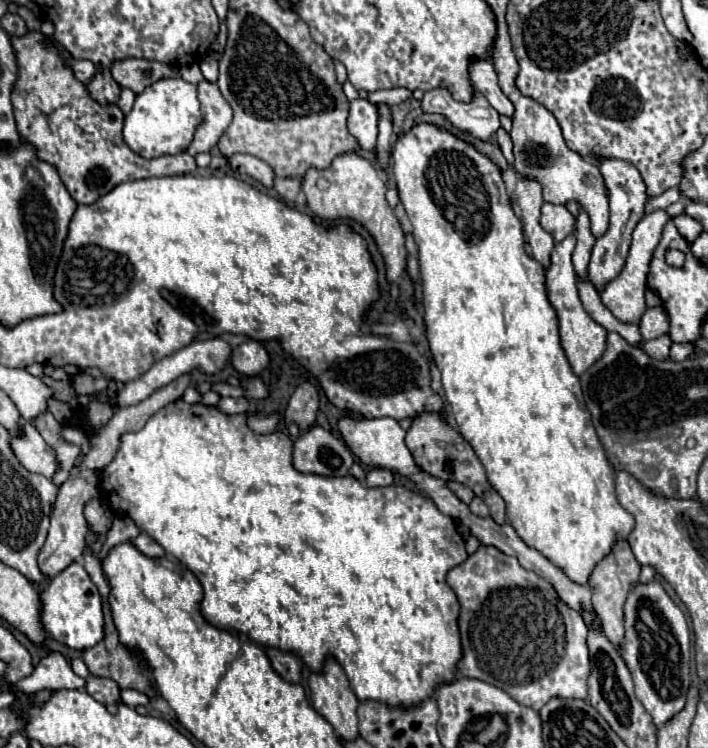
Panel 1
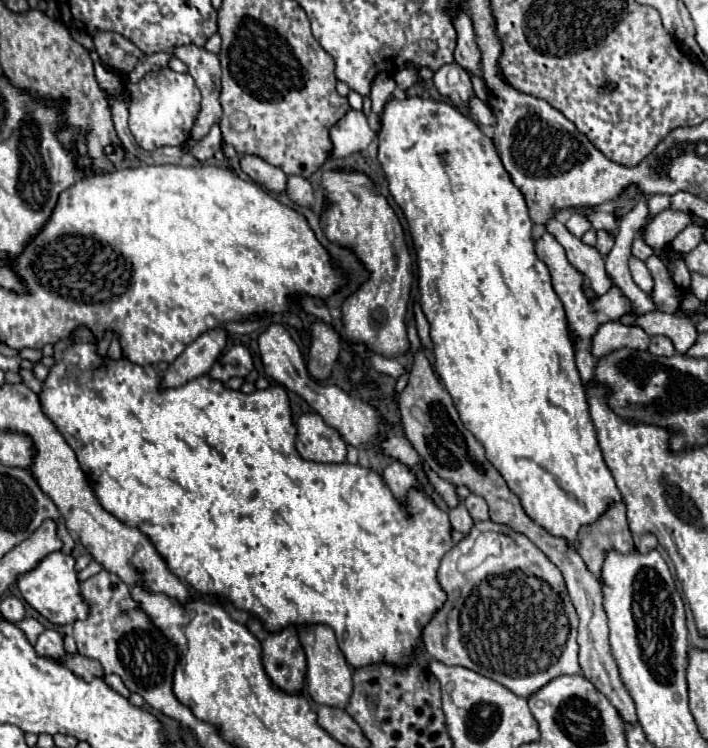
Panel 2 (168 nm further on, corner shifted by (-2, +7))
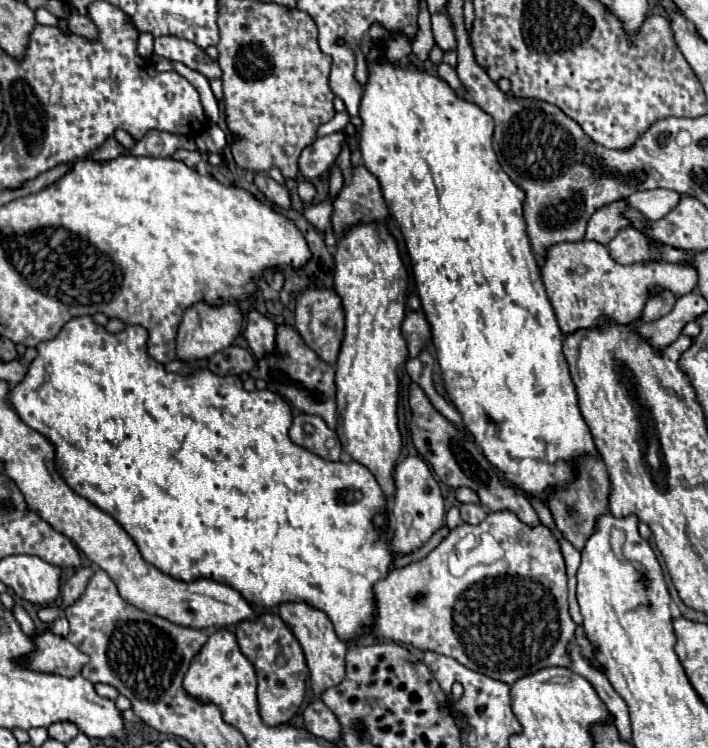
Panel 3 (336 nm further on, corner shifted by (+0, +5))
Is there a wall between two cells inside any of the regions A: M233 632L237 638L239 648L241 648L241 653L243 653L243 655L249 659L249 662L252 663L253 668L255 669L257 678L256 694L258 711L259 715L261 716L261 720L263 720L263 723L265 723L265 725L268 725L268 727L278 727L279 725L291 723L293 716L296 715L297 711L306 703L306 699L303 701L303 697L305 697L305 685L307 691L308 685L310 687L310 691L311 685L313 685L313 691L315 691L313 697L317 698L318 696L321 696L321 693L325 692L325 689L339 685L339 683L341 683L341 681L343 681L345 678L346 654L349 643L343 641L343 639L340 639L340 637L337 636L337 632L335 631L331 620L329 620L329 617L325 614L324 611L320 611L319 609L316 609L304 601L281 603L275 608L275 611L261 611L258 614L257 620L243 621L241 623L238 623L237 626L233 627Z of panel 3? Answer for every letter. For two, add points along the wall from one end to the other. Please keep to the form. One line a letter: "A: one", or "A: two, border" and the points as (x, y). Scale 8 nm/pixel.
A: two, border (275, 611), (300, 645), (306, 662), (308, 684)

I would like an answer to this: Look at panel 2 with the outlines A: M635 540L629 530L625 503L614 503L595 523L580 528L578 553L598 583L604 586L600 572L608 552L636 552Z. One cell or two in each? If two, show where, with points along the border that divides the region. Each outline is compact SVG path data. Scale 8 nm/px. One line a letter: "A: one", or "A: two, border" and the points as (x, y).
A: one

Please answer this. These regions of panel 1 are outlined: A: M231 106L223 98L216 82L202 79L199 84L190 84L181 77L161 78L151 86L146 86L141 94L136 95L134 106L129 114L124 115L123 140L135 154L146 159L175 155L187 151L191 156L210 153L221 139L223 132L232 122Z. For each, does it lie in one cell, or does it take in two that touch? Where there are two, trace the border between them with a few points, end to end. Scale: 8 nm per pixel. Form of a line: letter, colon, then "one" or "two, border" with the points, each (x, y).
A: two, border (197, 85), (201, 121), (194, 129), (193, 137), (187, 150)

